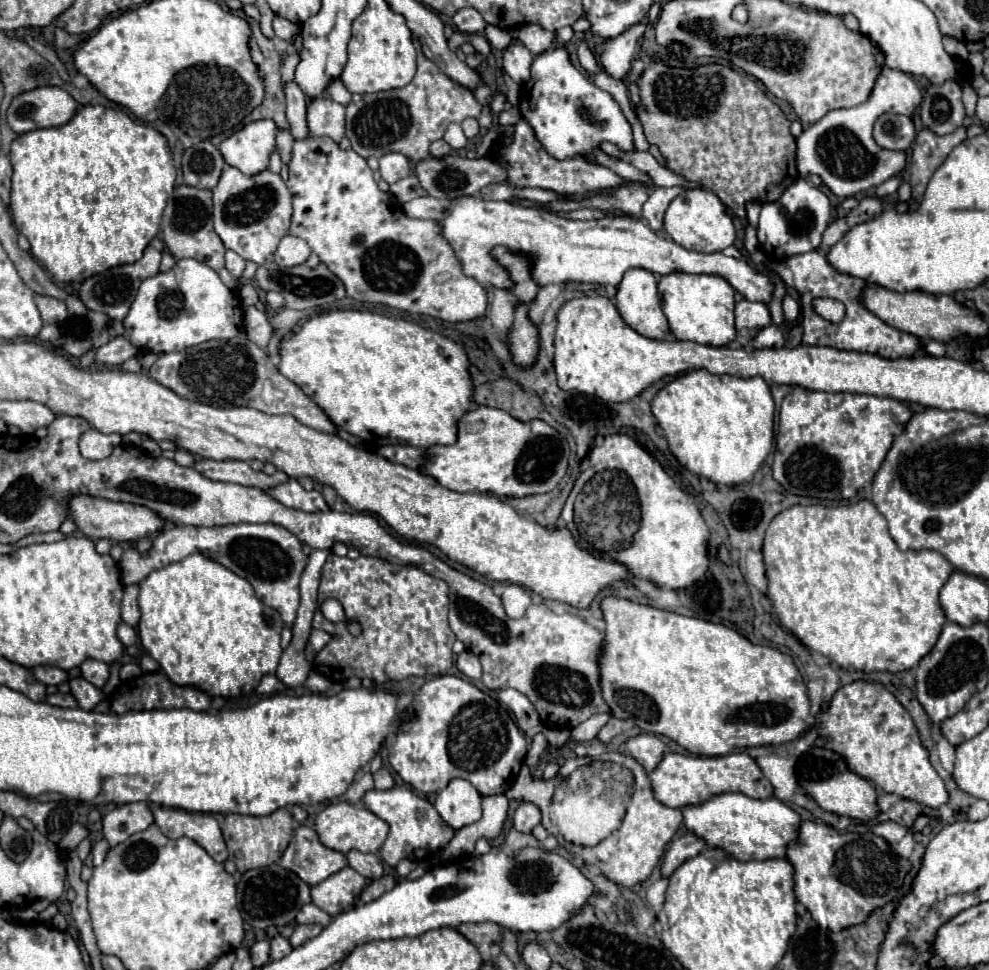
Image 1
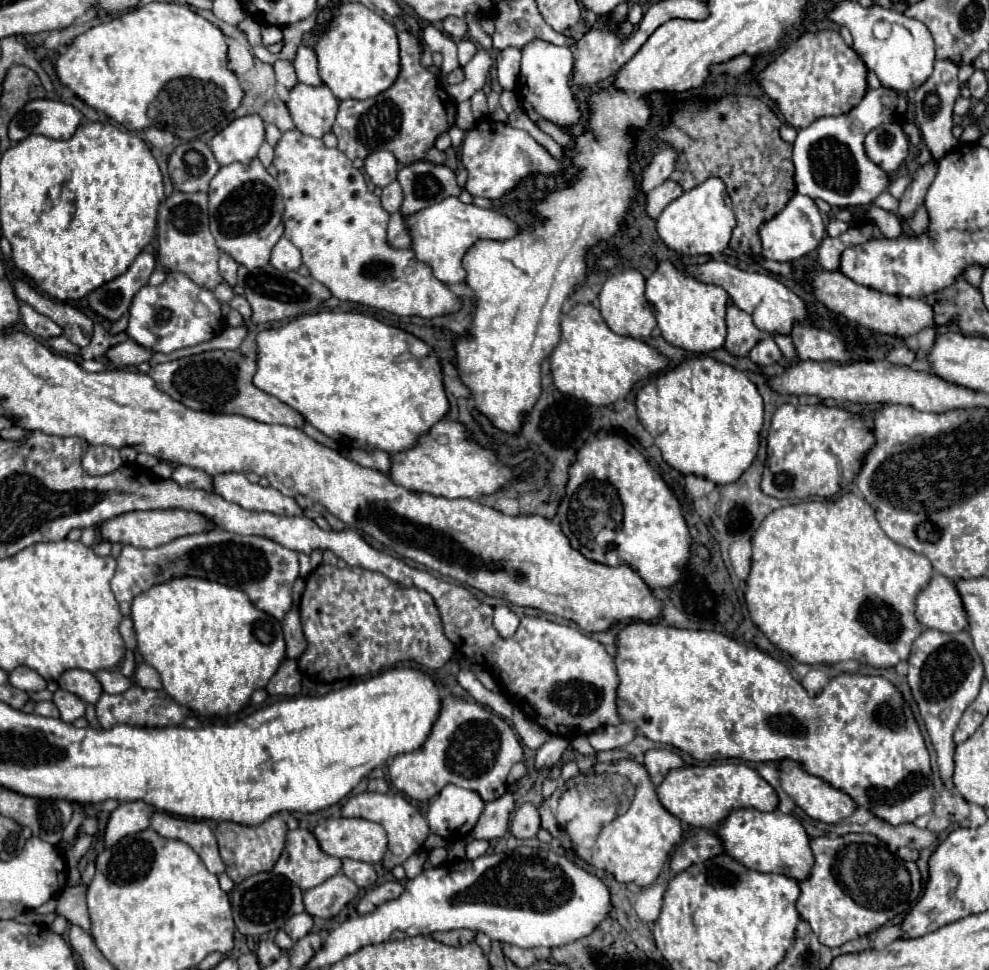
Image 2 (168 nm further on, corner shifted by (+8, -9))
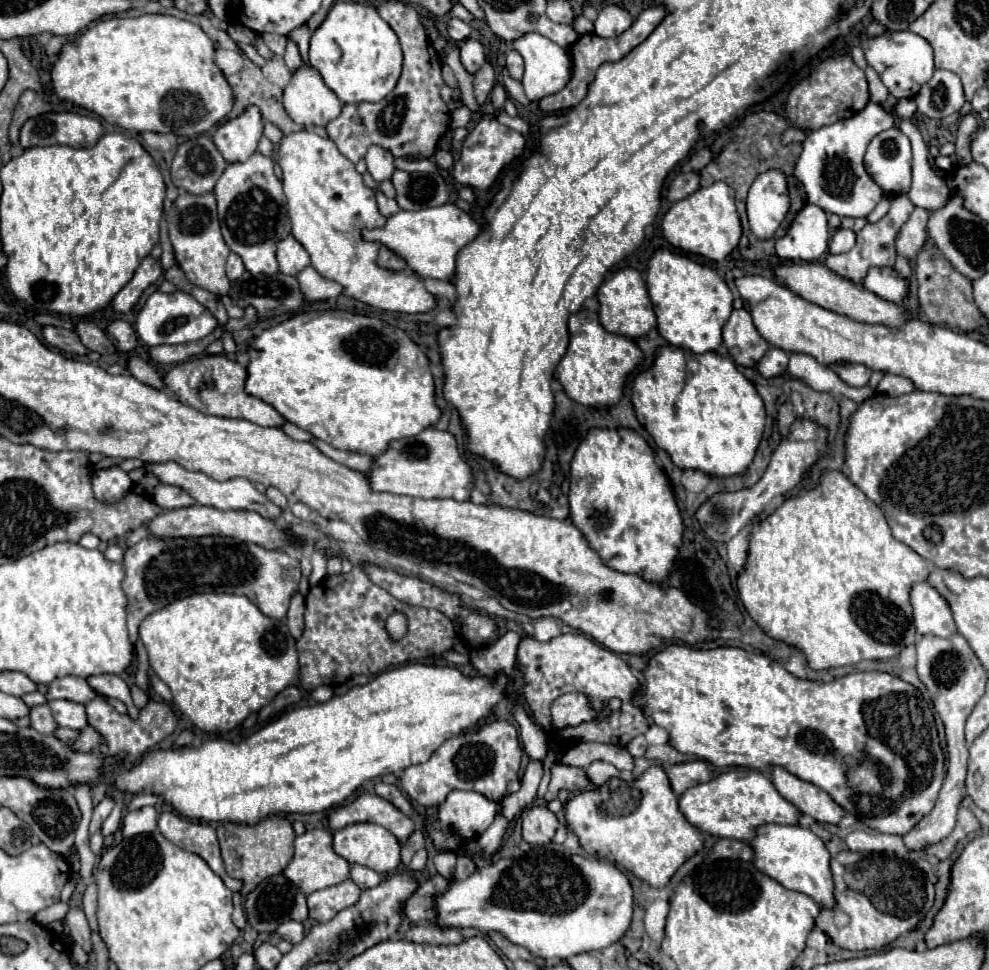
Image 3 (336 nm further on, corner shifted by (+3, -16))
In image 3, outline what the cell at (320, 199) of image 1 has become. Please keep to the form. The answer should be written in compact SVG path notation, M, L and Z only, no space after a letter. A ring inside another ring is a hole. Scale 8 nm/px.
M313 130L293 132L281 140L277 162L283 170L291 234L305 246L311 264L321 276L339 282L347 296L373 308L405 314L429 312L435 308L435 298L415 274L391 272L375 264L379 244L365 242L361 238L361 228L379 228L385 224L385 216L377 210L373 190L363 184L355 164L335 148L333 140L321 138Z

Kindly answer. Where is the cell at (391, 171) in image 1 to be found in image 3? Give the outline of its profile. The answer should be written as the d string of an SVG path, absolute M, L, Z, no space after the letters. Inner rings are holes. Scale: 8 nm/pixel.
M373 144L373 146L367 150L365 160L367 160L367 168L369 168L371 176L373 176L377 182L389 180L391 174L395 172L391 152L387 152L385 148L379 148L377 144Z

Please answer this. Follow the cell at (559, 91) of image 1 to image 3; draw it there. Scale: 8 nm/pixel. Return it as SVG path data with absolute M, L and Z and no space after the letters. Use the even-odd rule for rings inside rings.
M537 32L523 34L511 42L513 50L517 50L525 60L525 74L521 78L521 84L525 88L525 96L529 100L541 100L543 96L549 96L551 92L559 92L563 84L571 78L571 58L567 56L567 50L563 50L559 44L547 40L545 36Z

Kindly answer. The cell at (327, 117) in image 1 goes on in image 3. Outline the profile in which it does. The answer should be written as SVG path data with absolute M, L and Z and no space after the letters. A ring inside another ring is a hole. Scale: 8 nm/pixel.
M303 64L293 72L291 82L283 90L283 106L287 114L305 128L325 126L341 114L341 102L325 84L319 72Z

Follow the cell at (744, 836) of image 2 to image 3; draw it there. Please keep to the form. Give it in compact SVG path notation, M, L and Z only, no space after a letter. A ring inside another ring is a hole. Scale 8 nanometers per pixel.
M765 824L757 830L757 836L751 840L755 848L755 866L777 880L787 890L803 892L811 896L821 908L833 908L833 876L831 876L831 854L827 852L823 840L807 828L795 826L779 826L779 824Z

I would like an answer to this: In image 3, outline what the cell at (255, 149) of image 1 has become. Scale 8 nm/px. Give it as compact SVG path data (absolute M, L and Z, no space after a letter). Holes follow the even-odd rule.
M247 106L243 114L227 120L215 130L213 142L227 162L243 162L257 150L261 136L261 112L255 106Z

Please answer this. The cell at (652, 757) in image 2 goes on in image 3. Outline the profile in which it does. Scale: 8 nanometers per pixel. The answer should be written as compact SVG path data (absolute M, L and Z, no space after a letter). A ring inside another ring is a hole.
M693 760L693 762L683 762L683 764L675 764L667 768L667 776L669 776L673 792L681 796L687 788L701 782L709 782L715 774L707 768L703 760Z

